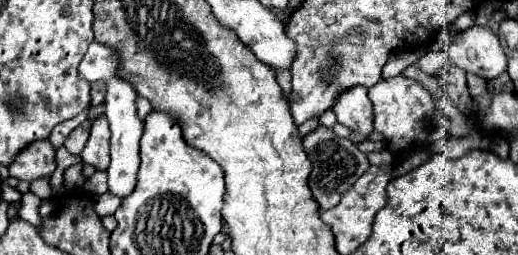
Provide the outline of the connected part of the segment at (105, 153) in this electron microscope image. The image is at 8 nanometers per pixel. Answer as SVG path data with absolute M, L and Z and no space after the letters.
M99 115L91 121L91 135L81 151L85 163L95 165L97 169L107 169L109 165L109 123L105 115Z

